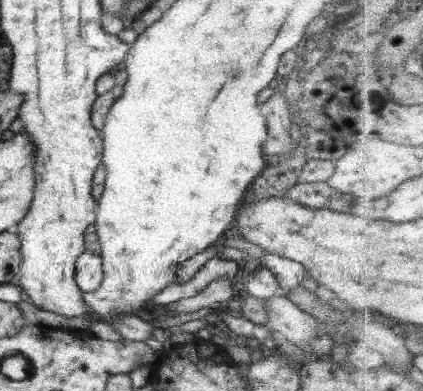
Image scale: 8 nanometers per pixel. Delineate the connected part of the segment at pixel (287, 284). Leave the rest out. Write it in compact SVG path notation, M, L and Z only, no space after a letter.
M266 252L260 260L262 265L276 277L281 294L288 294L291 290L302 286L302 282L304 282L307 275L304 266Z

